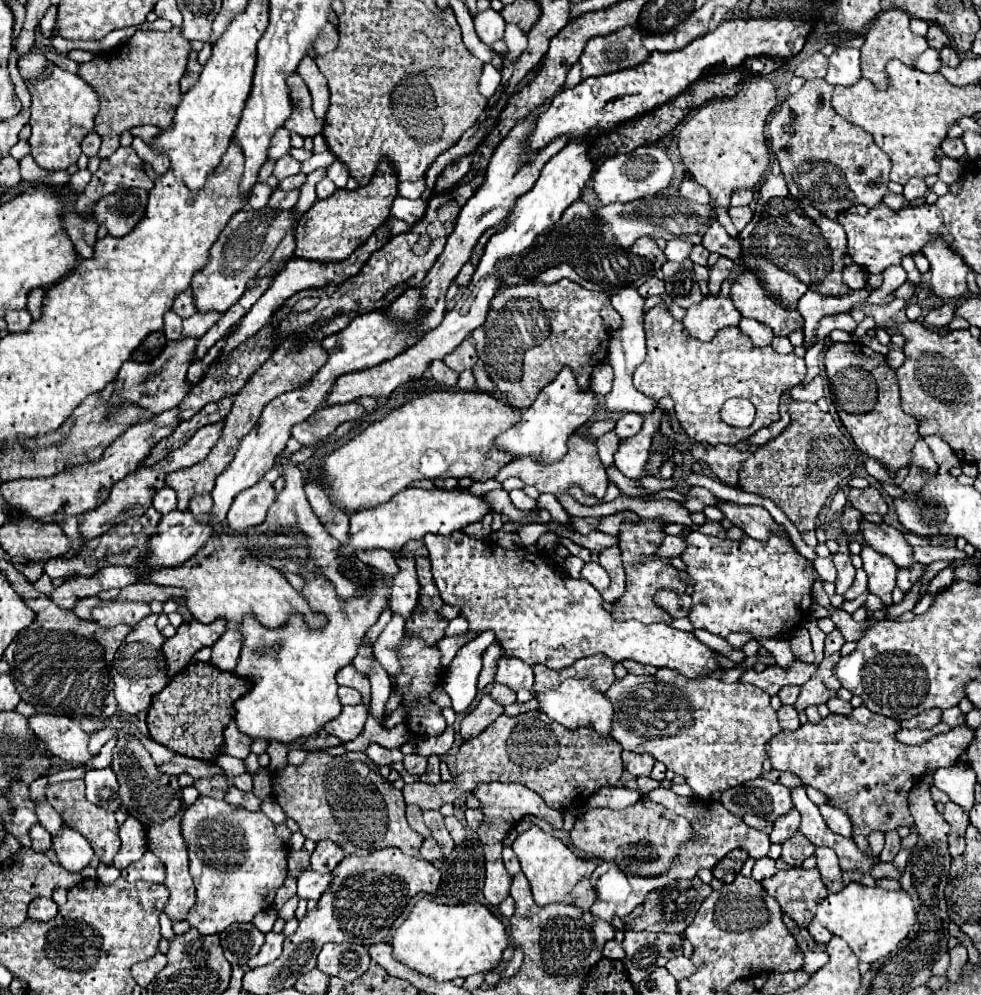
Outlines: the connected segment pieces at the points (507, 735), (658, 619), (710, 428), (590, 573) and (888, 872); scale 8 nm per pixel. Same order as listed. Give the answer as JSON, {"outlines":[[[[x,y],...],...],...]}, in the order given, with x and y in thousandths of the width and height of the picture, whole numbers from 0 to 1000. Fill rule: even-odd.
{"outlines":[[[[537,715],[527,721],[509,719],[492,737],[488,737],[486,741],[482,741],[470,749],[470,753],[466,757],[466,781],[462,785],[458,785],[458,787],[450,785],[445,789],[437,789],[437,787],[413,789],[411,801],[413,801],[415,809],[425,809],[427,813],[433,815],[433,813],[448,813],[450,809],[462,807],[472,797],[480,797],[490,787],[501,787],[501,785],[531,787],[531,789],[537,789],[539,793],[543,793],[545,797],[549,797],[562,813],[568,813],[572,817],[582,817],[582,815],[592,813],[607,795],[629,789],[629,785],[635,777],[633,755],[635,755],[635,751],[627,743],[613,741],[604,733],[598,733],[598,731],[596,733],[594,731],[576,733],[574,729],[560,723],[551,715]]],[[[655,522],[653,526],[635,526],[633,528],[633,536],[631,536],[631,552],[635,558],[635,568],[637,568],[637,576],[639,576],[639,590],[637,590],[637,598],[627,606],[625,618],[635,624],[635,622],[655,622],[655,626],[684,626],[684,620],[666,606],[666,598],[680,590],[686,592],[690,596],[698,594],[698,586],[690,580],[690,572],[682,568],[682,562],[670,562],[666,560],[666,556],[670,554],[670,550],[674,548],[678,536],[674,534],[676,524],[668,522],[668,524],[660,524]]],[[[668,307],[657,315],[657,337],[660,359],[647,371],[645,387],[668,403],[684,399],[688,403],[690,423],[706,443],[717,447],[749,447],[776,429],[794,423],[796,395],[817,385],[823,375],[819,359],[812,359],[810,355],[794,357],[786,349],[766,349],[764,339],[751,329],[735,331],[721,345],[698,339],[694,323],[688,323],[678,307]],[[743,399],[759,399],[770,407],[772,419],[766,429],[749,431],[735,423],[733,411]]],[[[607,564],[596,566],[596,570],[594,570],[594,574],[592,574],[592,580],[594,580],[596,584],[600,584],[600,586],[602,586],[607,592],[611,592],[611,594],[617,594],[617,592],[621,590],[621,586],[623,586],[621,576],[619,576],[611,566],[607,566]]],[[[894,867],[888,875],[892,883],[916,883],[920,877],[910,867]]]]}

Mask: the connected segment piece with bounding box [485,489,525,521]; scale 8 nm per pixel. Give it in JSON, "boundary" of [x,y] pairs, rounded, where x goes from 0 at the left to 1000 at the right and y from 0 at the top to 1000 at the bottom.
{"boundary":[[[507,491],[507,493],[501,493],[501,495],[494,495],[494,502],[496,502],[496,506],[498,506],[498,510],[501,510],[503,514],[515,516],[521,524],[533,524],[533,522],[535,522],[535,514],[525,512],[525,508],[521,506],[517,493]]]}

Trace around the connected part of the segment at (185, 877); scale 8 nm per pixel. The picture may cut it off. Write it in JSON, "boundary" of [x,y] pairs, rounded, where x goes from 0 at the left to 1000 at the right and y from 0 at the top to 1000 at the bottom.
{"boundary":[[[189,807],[180,815],[180,821],[174,821],[172,825],[166,825],[164,829],[152,829],[150,833],[150,851],[154,857],[158,857],[170,873],[170,883],[168,889],[172,893],[172,906],[168,910],[168,918],[172,920],[174,926],[187,926],[191,916],[199,910],[199,891],[197,883],[193,879],[193,859],[191,859],[191,849],[185,839],[185,821],[189,817]]]}

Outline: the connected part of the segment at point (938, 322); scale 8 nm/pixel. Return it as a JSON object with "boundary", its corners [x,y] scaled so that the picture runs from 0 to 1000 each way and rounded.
{"boundary":[[[963,305],[959,311],[949,311],[943,319],[941,319],[941,327],[943,329],[963,329],[967,327],[967,323],[971,321],[971,313],[976,307],[971,305]]]}

